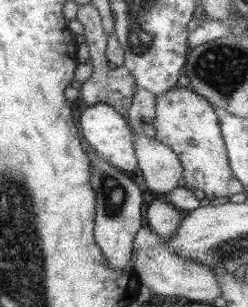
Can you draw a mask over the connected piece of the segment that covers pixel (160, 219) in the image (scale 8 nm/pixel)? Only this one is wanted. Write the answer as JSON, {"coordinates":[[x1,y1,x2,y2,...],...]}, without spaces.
{"coordinates":[[160,200,151,201,144,213,149,232,161,240,169,239,175,233,175,229,179,229,183,216,184,213]]}

